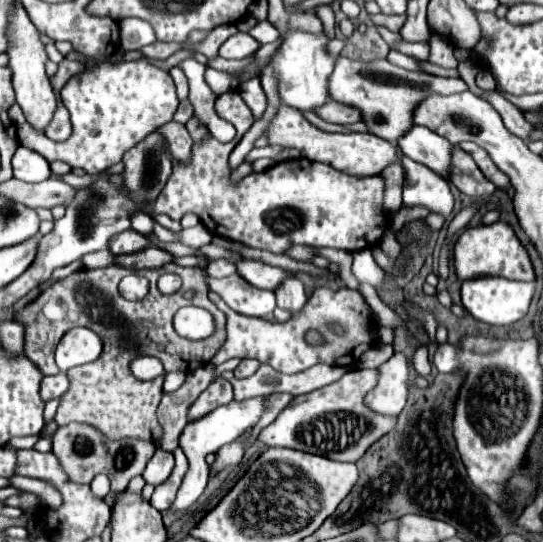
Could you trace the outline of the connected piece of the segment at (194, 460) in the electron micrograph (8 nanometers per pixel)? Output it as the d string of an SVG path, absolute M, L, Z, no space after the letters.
M255 397L255 399L247 399L247 401L231 401L229 405L221 405L217 409L213 409L211 413L189 421L179 437L179 447L183 449L183 453L189 459L189 471L183 479L183 485L177 493L177 499L173 503L171 509L175 511L185 511L187 507L191 507L199 495L203 493L205 485L207 485L207 463L205 463L205 455L207 453L215 453L219 447L223 447L225 443L231 443L233 439L237 439L247 427L257 425L259 417L263 413L263 397Z

